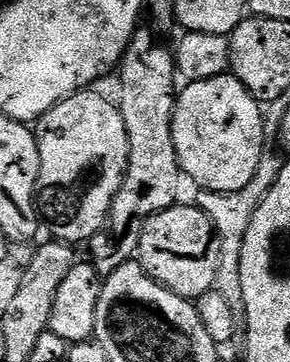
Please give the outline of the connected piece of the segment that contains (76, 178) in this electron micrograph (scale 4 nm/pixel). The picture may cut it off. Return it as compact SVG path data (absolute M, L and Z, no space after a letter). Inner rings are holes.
M76 95L70 97L67 101L62 101L59 105L56 105L53 112L46 118L45 124L47 124L47 130L44 131L43 137L38 138L39 143L39 183L38 188L41 190L41 197L47 202L42 202L41 205L41 217L48 221L49 224L55 228L55 233L63 241L68 241L69 244L75 245L78 241L83 243L90 242L91 238L96 236L100 232L99 228L108 224L111 216L111 204L114 202L114 197L121 191L123 180L127 173L127 164L130 163L130 147L129 147L129 135L126 134L125 119L122 117L118 104L106 101L103 97L83 97L87 95Z

